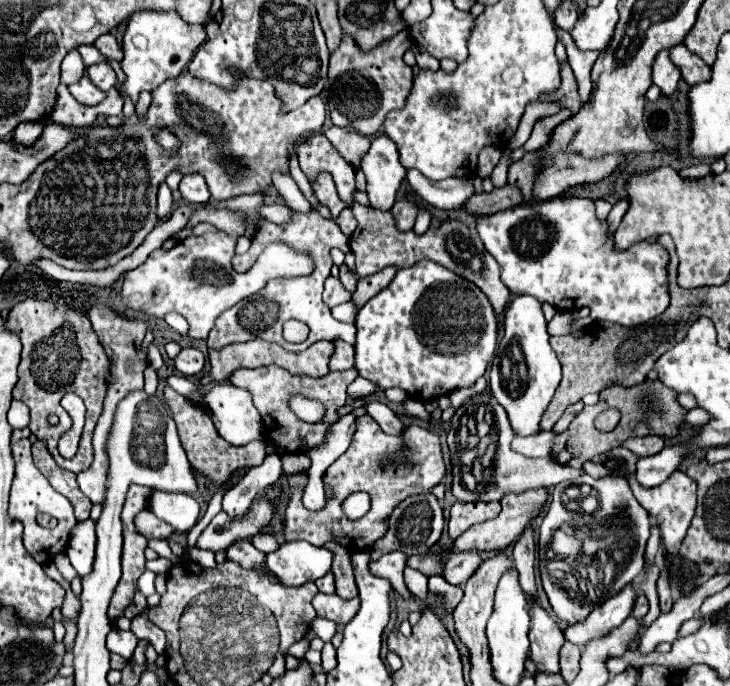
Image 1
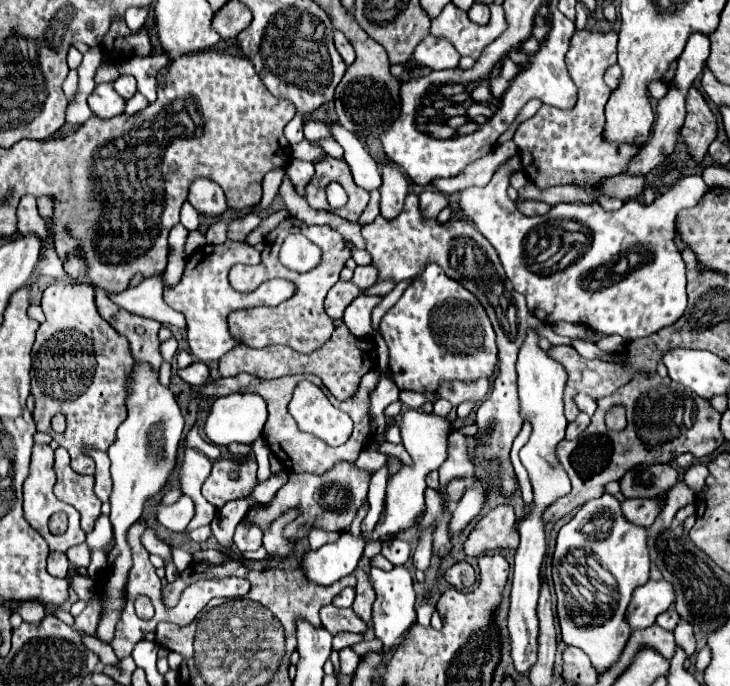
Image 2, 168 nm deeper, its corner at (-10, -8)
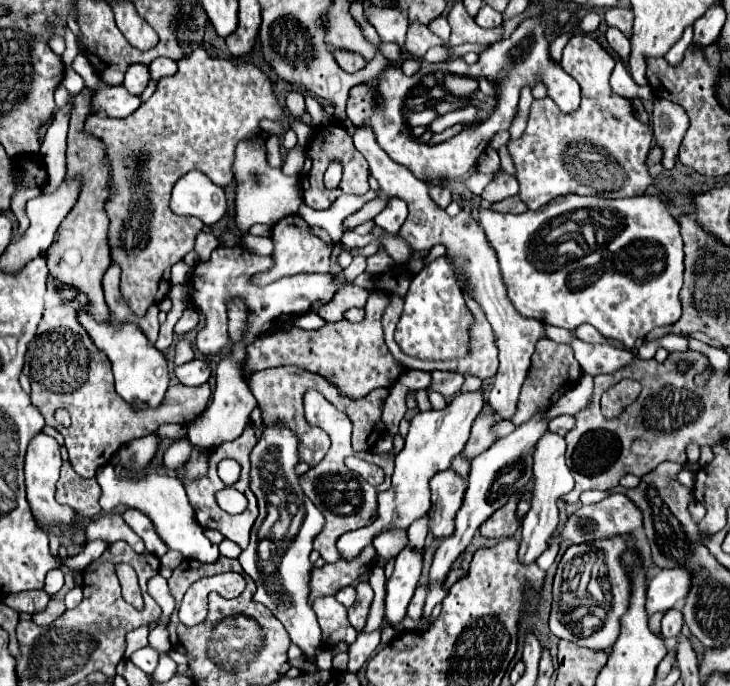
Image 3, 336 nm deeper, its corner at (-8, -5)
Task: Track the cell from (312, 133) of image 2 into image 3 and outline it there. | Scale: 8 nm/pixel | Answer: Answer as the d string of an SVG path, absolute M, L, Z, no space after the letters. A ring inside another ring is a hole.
M290 91L286 97L286 109L294 115L294 117L302 117L306 113L306 105L304 105L304 97L298 91Z

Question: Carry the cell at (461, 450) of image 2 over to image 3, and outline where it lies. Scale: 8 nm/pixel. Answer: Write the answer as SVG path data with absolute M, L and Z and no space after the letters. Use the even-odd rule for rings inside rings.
M480 415L476 417L474 425L472 425L472 431L470 431L470 439L462 451L462 457L464 459L474 459L478 457L482 451L486 451L492 443L494 443L494 437L490 435L490 427L498 421L500 417L498 415Z

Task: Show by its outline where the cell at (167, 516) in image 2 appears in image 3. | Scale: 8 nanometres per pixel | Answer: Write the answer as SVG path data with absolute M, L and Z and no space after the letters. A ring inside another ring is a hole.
M112 465L102 467L95 476L102 487L102 497L100 497L100 507L104 513L112 511L116 505L124 503L128 507L134 507L138 511L142 511L144 515L148 515L158 531L158 535L162 537L162 541L166 541L168 549L176 549L180 551L184 557L202 561L202 563L214 563L220 553L218 553L218 545L214 545L206 535L204 529L200 527L200 523L196 521L196 513L188 501L188 495L184 491L184 485L180 479L170 477L170 475L144 475L144 477L128 477L128 479L120 479L114 475Z

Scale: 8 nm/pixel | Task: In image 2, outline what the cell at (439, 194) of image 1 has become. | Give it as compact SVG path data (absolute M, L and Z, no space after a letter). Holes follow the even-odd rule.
M518 156L500 164L492 180L484 188L466 188L460 196L460 208L476 224L476 228L488 238L496 248L500 262L506 270L508 280L514 290L524 294L528 310L532 316L544 324L572 322L586 324L602 334L620 334L626 340L636 340L658 332L674 324L686 310L686 268L682 254L676 246L676 214L682 208L696 206L704 192L708 192L702 176L686 176L674 184L666 194L656 198L652 204L642 204L638 200L626 200L624 206L616 212L604 210L600 204L566 204L560 202L552 206L544 216L524 216L516 204L506 196L510 170L520 168ZM562 222L578 222L586 238L580 238L580 232L564 230Z

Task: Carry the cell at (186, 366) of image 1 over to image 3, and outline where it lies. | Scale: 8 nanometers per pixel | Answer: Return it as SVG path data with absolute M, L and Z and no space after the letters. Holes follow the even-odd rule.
M194 359L194 361L188 361L180 367L176 367L176 377L182 385L188 385L188 387L194 387L194 385L202 385L210 379L210 367L206 361L200 361L200 359Z

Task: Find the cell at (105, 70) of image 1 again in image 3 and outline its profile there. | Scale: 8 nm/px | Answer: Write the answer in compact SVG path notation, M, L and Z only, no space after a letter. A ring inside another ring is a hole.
M132 65L126 71L126 77L124 77L122 85L128 89L128 93L140 95L146 89L146 85L148 85L148 67L144 67L144 65Z

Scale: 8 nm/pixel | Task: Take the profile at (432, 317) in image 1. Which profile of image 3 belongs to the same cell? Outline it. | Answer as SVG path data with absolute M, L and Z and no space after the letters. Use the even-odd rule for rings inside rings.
M438 257L428 267L424 267L410 283L404 297L404 311L396 325L396 343L400 349L416 359L424 361L448 361L466 357L470 353L470 327L474 325L474 315L466 305L464 293L456 281L444 257Z

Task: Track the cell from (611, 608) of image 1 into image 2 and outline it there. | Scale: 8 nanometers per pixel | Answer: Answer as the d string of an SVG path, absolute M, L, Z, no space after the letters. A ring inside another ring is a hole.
M650 580L648 584L636 588L634 598L628 608L628 622L632 630L648 628L656 622L660 612L666 612L674 604L674 588L668 580Z

